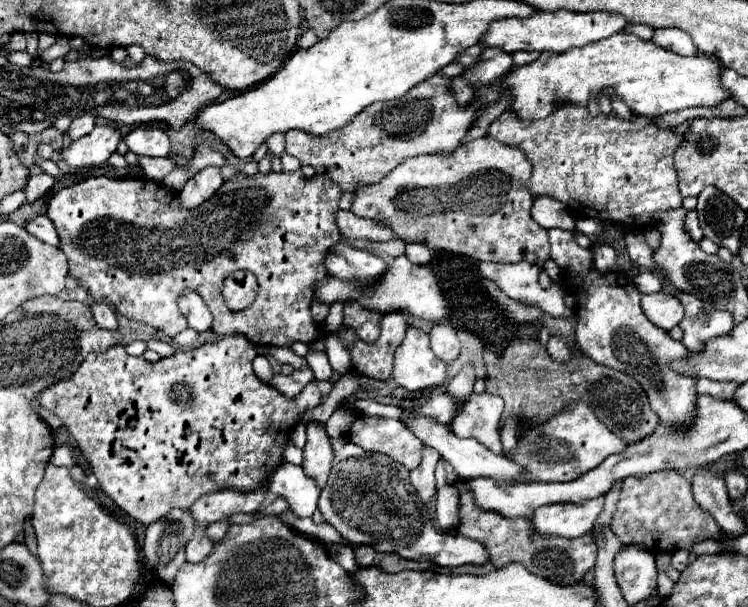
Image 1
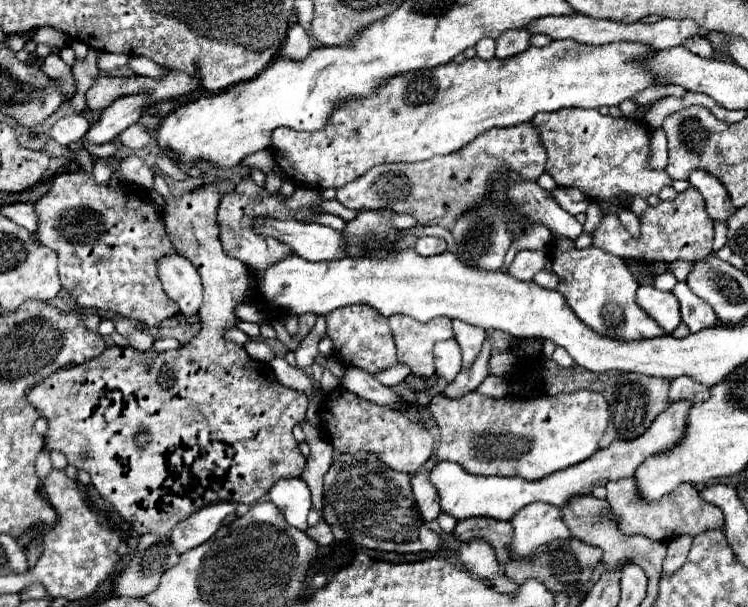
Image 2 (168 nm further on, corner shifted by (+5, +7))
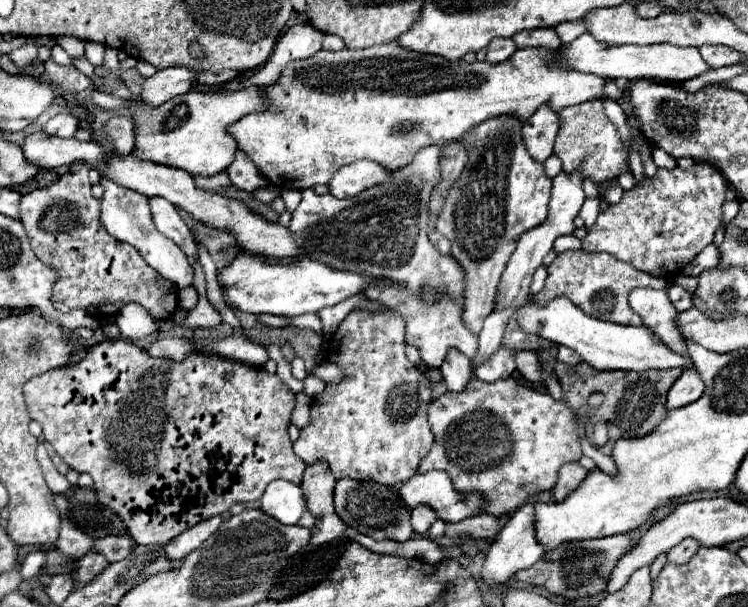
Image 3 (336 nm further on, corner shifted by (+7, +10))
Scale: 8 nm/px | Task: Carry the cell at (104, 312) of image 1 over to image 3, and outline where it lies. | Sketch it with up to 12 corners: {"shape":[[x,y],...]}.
{"shape":[[157,339],[145,351],[151,357],[181,361],[193,351],[187,339]]}

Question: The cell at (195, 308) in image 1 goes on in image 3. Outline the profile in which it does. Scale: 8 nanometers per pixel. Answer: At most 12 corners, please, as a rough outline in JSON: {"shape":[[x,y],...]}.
{"shape":[[109,179],[101,221],[177,289],[193,287],[185,253],[151,219],[149,199]]}

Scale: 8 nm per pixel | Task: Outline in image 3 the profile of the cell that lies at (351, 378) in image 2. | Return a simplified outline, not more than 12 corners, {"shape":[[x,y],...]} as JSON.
{"shape":[[321,363],[313,375],[325,383],[345,379],[345,373],[337,363]]}

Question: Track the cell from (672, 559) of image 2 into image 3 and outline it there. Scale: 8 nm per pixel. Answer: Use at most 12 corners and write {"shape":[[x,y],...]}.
{"shape":[[687,537],[667,553],[671,563],[687,563],[699,543]]}

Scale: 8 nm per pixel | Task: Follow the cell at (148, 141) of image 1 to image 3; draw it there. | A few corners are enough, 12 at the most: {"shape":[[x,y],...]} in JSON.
{"shape":[[115,117],[105,133],[119,155],[129,155],[135,145],[133,123]]}

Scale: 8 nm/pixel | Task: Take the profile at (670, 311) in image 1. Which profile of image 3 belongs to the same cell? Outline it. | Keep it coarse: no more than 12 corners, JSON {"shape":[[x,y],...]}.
{"shape":[[637,287],[629,305],[677,353],[687,353],[665,289]]}

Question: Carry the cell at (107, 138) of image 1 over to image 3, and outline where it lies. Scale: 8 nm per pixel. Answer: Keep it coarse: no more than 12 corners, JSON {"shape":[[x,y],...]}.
{"shape":[[169,67],[145,79],[133,103],[163,105],[195,85],[195,71]]}

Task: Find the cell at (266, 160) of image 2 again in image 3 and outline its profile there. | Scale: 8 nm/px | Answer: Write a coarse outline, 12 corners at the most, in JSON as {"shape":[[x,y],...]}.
{"shape":[[243,151],[227,169],[235,187],[255,191],[261,173]]}

